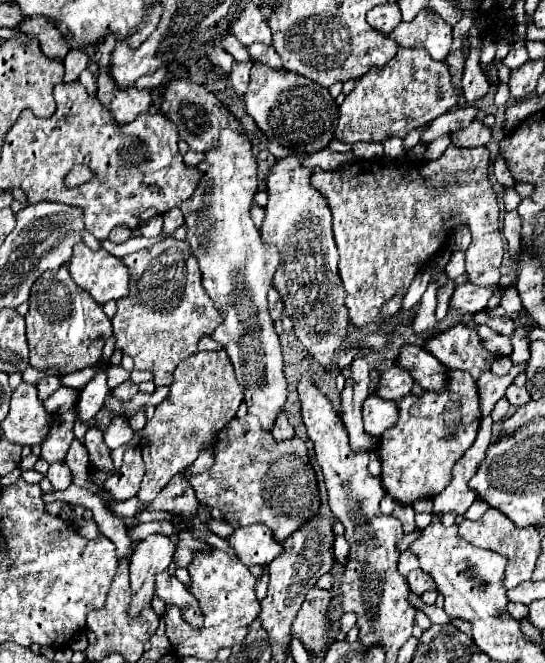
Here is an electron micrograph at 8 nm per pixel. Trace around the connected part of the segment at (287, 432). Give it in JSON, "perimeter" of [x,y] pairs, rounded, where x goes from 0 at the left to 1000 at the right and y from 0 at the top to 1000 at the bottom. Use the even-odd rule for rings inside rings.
{"perimeter":[[[517,618],[506,627],[506,637],[499,643],[499,658],[506,664],[525,664],[525,661],[536,661],[539,658],[539,646],[532,643],[532,637],[528,637],[528,630],[525,630],[525,624]]]}

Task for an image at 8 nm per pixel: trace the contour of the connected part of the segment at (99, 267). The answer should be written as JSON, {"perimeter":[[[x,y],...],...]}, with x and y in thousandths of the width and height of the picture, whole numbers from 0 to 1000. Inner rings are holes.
{"perimeter":[[[150,365],[136,371],[136,383],[128,392],[128,413],[132,413],[136,425],[143,431],[150,431],[154,437],[161,437],[180,459],[194,459],[198,452],[231,449],[239,440],[235,437],[239,413],[235,413],[235,404],[228,401],[228,395],[220,389],[209,389],[194,377],[165,377]]]}

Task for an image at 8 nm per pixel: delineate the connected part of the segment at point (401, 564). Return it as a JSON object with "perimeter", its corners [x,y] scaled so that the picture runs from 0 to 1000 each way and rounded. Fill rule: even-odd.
{"perimeter":[[[745,830],[738,839],[734,839],[734,845],[730,845],[730,860],[745,869],[749,863],[756,863],[760,857],[767,857],[771,851],[767,851],[767,839],[760,836],[760,833],[752,833],[752,830]]]}

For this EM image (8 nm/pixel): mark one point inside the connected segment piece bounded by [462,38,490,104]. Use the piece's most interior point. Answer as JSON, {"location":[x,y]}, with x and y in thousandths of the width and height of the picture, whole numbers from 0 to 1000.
{"location":[872,130]}

